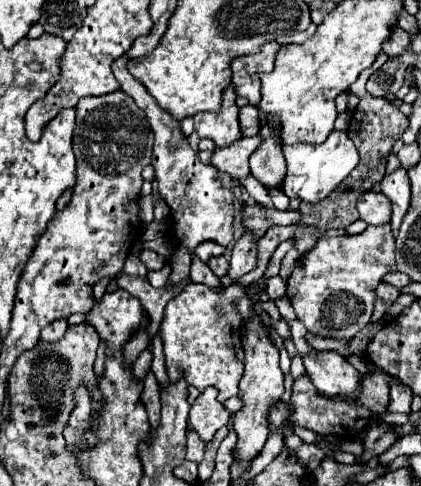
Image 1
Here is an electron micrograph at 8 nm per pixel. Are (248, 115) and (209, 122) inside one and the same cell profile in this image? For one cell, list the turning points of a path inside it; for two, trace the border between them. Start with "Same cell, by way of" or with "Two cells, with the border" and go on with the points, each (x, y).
Two cells, with the border (239, 108), (238, 117), (240, 121), (242, 137)

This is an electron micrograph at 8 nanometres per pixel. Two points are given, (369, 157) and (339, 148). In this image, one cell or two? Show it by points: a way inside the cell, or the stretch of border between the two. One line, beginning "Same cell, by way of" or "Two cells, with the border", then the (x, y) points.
Two cells, with the border (303, 202), (317, 203), (318, 201), (323, 201), (357, 168), (360, 162), (360, 154), (347, 131)

